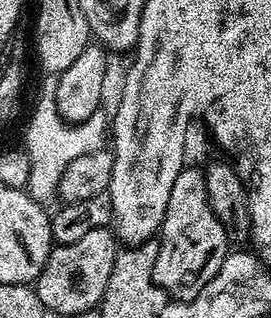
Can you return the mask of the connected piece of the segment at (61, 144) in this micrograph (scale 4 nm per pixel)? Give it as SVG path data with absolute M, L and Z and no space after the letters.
M46 77L42 83L42 92L34 103L34 112L30 115L30 124L26 127L26 143L24 150L28 155L29 174L25 190L39 201L54 199L58 194L60 177L64 177L64 169L76 161L84 153L92 153L103 146L108 139L108 119L102 113L88 117L83 123L67 123L56 109L57 78Z

